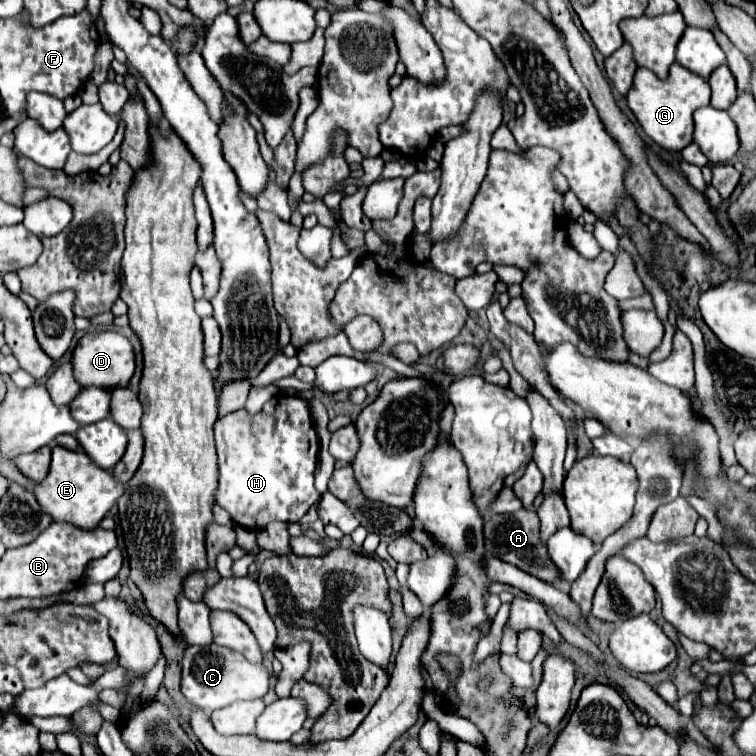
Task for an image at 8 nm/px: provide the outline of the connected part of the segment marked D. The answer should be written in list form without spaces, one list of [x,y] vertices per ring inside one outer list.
[[[111,330],[87,332],[75,346],[71,364],[75,368],[75,378],[79,380],[81,386],[95,384],[95,386],[111,390],[111,388],[129,384],[135,370],[135,354],[129,340],[119,332],[111,332]]]

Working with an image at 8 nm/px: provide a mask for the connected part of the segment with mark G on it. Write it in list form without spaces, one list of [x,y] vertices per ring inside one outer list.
[[[673,64],[667,80],[659,80],[651,70],[639,68],[635,72],[635,80],[631,90],[627,92],[627,106],[635,114],[643,132],[663,150],[679,152],[693,140],[693,118],[691,114],[697,108],[709,104],[711,88],[705,78],[689,72],[681,64]]]

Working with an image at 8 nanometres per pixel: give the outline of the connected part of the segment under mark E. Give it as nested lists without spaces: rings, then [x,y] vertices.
[[[55,446],[49,474],[35,486],[33,492],[39,500],[39,506],[51,516],[53,522],[75,524],[75,528],[97,528],[105,514],[117,504],[125,492],[125,486],[117,482],[109,470],[103,470],[93,460],[89,460],[85,452],[73,452],[63,446]]]

